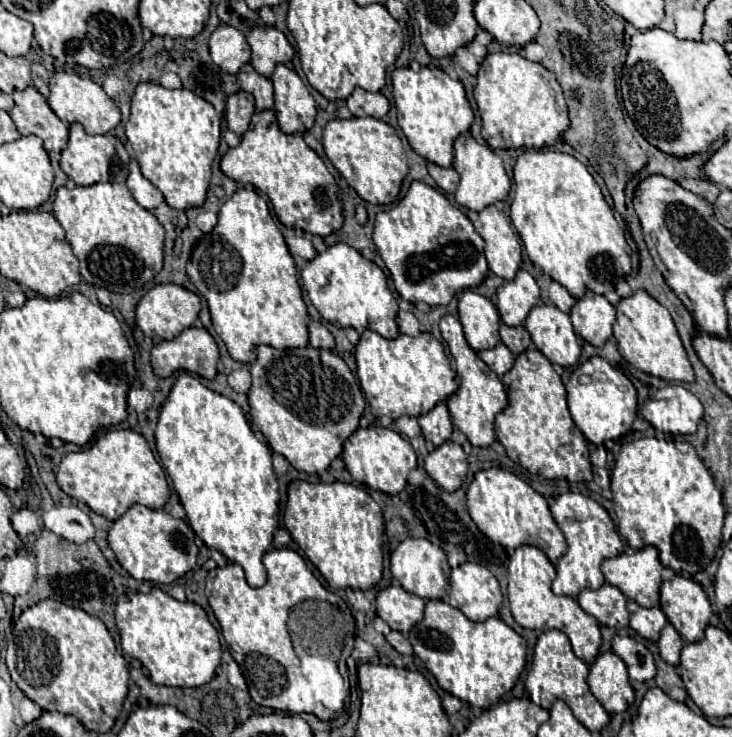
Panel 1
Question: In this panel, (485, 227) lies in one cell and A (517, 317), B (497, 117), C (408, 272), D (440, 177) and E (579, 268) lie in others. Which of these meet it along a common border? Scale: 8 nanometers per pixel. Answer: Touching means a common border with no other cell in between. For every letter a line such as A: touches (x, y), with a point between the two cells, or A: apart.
A: touches (514, 277)
B: apart
C: touches (484, 246)
D: apart
E: touches (514, 228)

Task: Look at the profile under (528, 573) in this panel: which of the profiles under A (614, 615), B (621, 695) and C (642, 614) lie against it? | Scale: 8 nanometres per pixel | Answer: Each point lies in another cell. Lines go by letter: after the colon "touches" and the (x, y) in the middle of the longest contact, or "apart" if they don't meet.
A: touches (588, 613)
B: touches (595, 658)
C: apart

